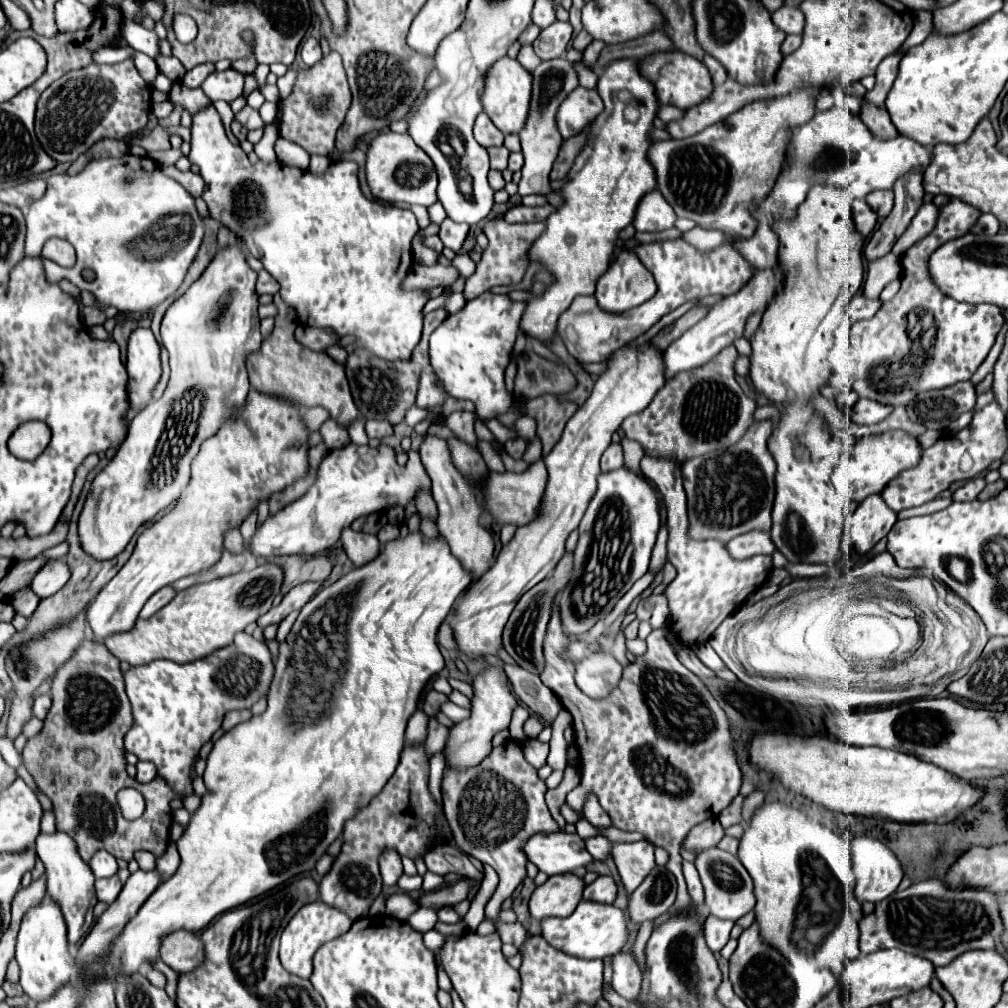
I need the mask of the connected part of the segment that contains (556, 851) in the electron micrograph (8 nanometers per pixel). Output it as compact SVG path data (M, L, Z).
M540 832L526 842L524 852L528 860L548 876L574 872L576 868L594 862L584 840L578 834L568 832Z

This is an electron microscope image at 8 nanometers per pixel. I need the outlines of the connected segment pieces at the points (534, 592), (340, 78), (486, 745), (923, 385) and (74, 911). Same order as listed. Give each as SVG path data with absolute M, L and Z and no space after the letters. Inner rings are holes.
M564 554L562 560L558 562L556 570L552 576L548 576L548 580L542 580L540 584L536 584L532 590L528 590L520 602L516 604L506 628L504 628L504 650L516 660L518 666L526 668L532 674L542 674L544 670L544 654L542 654L542 642L544 642L544 634L546 634L546 624L550 620L550 606L552 606L552 596L556 596L560 592L560 588L568 582L568 572L572 570L572 554Z
M330 52L330 56L320 60L316 66L298 70L296 86L292 94L282 102L284 102L284 114L280 124L280 136L300 144L310 154L328 156L330 150L334 148L336 132L350 108L350 88L346 82L340 56L336 52Z
M488 666L486 670L482 670L474 680L472 680L472 688L474 688L474 696L472 696L472 716L456 726L450 728L450 738L448 738L448 764L456 766L456 768L466 768L472 764L480 764L480 760L484 760L484 756L490 752L492 744L492 736L496 732L502 732L508 728L510 720L512 720L512 712L518 706L518 698L514 694L514 690L510 688L510 680L504 672L502 666Z
M950 198L948 204L940 206L934 230L922 240L918 240L914 246L910 246L902 256L900 292L890 302L882 304L882 308L876 312L874 318L856 322L852 326L850 344L854 350L852 358L856 362L852 380L854 380L854 390L860 398L876 400L880 404L890 404L890 406L906 406L920 390L924 392L924 390L946 388L960 380L968 380L968 376L972 376L978 370L978 366L984 362L988 350L996 340L996 334L1004 324L1000 308L992 304L972 306L956 302L954 298L948 298L936 288L928 272L928 256L934 252L934 248L940 248L944 242L966 236L970 228L976 224L978 216L980 210L956 198ZM916 310L920 310L922 318L918 316ZM902 360L908 362L908 374L904 376L902 376L904 372ZM926 364L928 368L922 372L920 380L916 380L920 372L918 368L924 368Z
M56 830L54 834L40 834L36 840L36 854L40 856L40 860L46 866L46 884L48 884L48 892L52 896L56 896L56 900L60 900L60 908L64 912L64 920L68 926L68 942L74 946L78 944L92 928L94 924L94 904L96 900L96 890L94 890L94 874L90 870L90 866L82 860L82 856L76 850L76 842Z

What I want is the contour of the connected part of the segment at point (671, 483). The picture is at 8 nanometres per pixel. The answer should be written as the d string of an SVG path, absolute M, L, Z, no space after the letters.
M642 458L642 472L658 486L668 510L668 562L678 570L678 576L668 584L666 598L670 604L670 630L680 636L686 646L698 646L708 642L714 630L728 618L744 600L760 588L772 568L772 556L750 556L734 560L720 540L694 540L688 536L686 516L686 492L682 488L680 464L668 464L668 460Z

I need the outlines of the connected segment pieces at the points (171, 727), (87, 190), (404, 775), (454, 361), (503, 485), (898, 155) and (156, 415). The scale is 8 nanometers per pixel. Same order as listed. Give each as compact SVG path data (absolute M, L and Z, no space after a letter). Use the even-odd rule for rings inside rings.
M236 634L234 642L214 654L200 658L196 662L178 664L172 660L156 660L142 666L132 666L124 672L126 694L134 708L134 726L126 734L126 750L136 754L138 760L150 760L156 764L158 774L176 790L176 792L192 792L190 786L190 764L200 752L200 748L212 738L212 734L220 728L222 718L230 710L252 708L252 704L268 692L270 680L274 676L274 664L268 652L268 646L262 640L254 640L250 634Z
M124 154L120 158L98 158L90 160L80 174L54 174L46 182L46 194L32 202L26 214L28 234L24 254L42 260L48 284L68 280L80 290L92 292L100 304L114 306L120 312L150 312L180 288L192 260L196 258L196 252L200 250L204 222L196 210L192 194L188 194L188 190L176 180L168 178L150 156L140 158ZM126 178L132 178L132 184L126 184ZM50 238L62 238L74 246L76 264L72 268L62 268L52 260L42 258L42 246ZM84 270L92 270L94 280L84 280Z
M424 742L406 744L400 756L400 764L394 776L386 782L380 794L370 804L358 810L358 814L344 824L342 850L334 858L330 872L320 882L320 900L338 908L352 920L368 914L368 906L382 890L378 872L378 858L386 850L396 850L400 856L416 860L424 856L432 846L448 842L440 816L442 806L434 800L428 788L430 756Z
M484 292L476 300L466 302L466 306L460 312L450 314L430 336L430 364L436 376L442 380L450 396L472 402L480 400L480 418L496 418L496 414L506 412L512 404L512 396L508 396L504 388L504 368L510 362L510 352L518 336L518 322L524 306L526 302L512 302L504 294L498 296Z
M542 460L530 464L530 468L522 474L516 472L504 472L504 474L488 474L488 484L484 484L484 506L490 510L490 514L500 520L500 524L514 524L524 526L538 518L544 490L546 490L546 466Z
M830 108L826 112L816 112L814 118L800 126L796 136L792 138L792 144L788 148L788 160L784 162L780 174L774 180L772 190L764 196L764 200L760 200L750 212L756 220L756 232L754 236L736 242L734 246L740 248L740 252L744 252L744 256L748 256L748 260L752 260L752 264L756 264L756 270L764 270L764 268L774 268L778 266L778 234L774 232L774 224L778 220L792 220L796 216L796 208L804 202L808 190L814 184L822 184L822 186L836 186L842 190L852 192L854 198L866 198L870 192L874 190L892 190L896 180L902 178L904 174L910 172L924 172L928 168L928 164L932 162L932 150L898 134L896 138L880 138L876 134L870 132L870 128L860 120L860 116L850 114L846 108Z
M230 244L218 250L216 260L204 270L204 276L196 280L186 294L182 294L164 314L162 320L162 346L170 354L170 380L160 400L152 400L136 412L130 420L128 436L120 444L116 456L104 466L102 472L92 482L92 490L84 504L78 522L78 534L84 552L96 560L110 560L118 556L134 532L160 514L166 506L180 500L182 490L190 482L190 462L198 454L200 444L214 436L220 426L234 418L236 412L244 406L250 392L246 360L250 354L260 350L260 318L258 318L258 294L254 290L256 272L246 264L242 248Z

